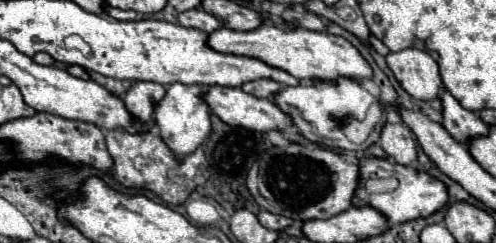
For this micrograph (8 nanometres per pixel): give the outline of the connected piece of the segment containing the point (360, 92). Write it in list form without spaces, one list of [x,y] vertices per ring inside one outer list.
[[[338,77],[336,83],[330,81],[314,81],[314,83],[298,83],[296,87],[284,87],[278,93],[274,93],[274,103],[282,109],[284,115],[292,119],[292,123],[300,129],[302,137],[306,137],[312,143],[330,147],[330,149],[364,149],[364,145],[350,143],[342,129],[350,119],[362,121],[366,115],[366,109],[376,103],[376,99],[364,91],[354,79]]]

